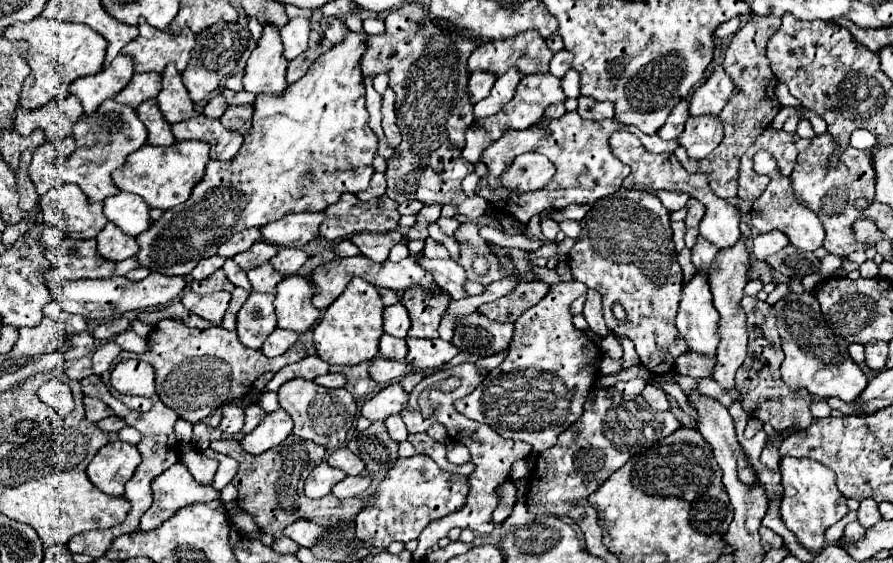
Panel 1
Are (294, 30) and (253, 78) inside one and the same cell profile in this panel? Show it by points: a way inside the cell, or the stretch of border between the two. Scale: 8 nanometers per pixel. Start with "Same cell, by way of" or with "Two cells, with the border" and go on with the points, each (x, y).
Two cells, with the border (279, 31), (280, 38), (282, 39), (283, 44), (282, 56), (284, 56), (284, 58), (289, 63)

